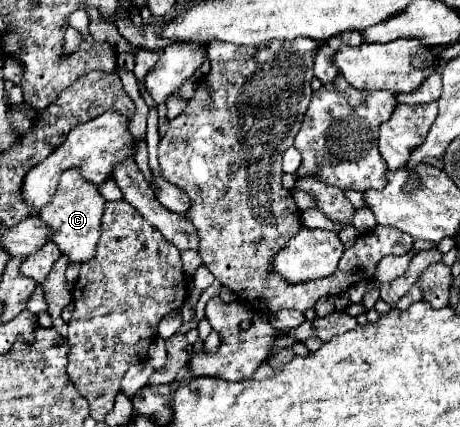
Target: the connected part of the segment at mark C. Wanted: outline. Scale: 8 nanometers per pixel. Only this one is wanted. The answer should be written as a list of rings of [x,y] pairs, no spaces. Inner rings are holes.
[[[71,168],[67,172],[63,172],[51,204],[47,204],[47,208],[41,208],[39,218],[51,226],[51,230],[53,230],[51,240],[55,244],[59,244],[61,252],[65,256],[69,256],[71,262],[81,264],[81,262],[91,260],[91,256],[95,254],[95,246],[97,246],[97,240],[101,234],[103,206],[105,206],[105,198],[99,194],[99,188],[95,184],[83,180],[83,176],[79,176],[77,168]]]

